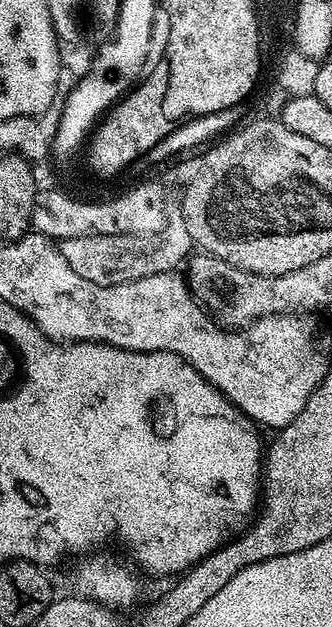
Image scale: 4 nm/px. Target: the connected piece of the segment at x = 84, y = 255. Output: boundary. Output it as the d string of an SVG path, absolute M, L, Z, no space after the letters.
M174 214L167 219L166 227L152 236L72 237L61 241L60 247L68 266L72 266L80 278L97 284L119 284L175 271L179 267L177 264L181 265L191 255L192 241L181 215Z

